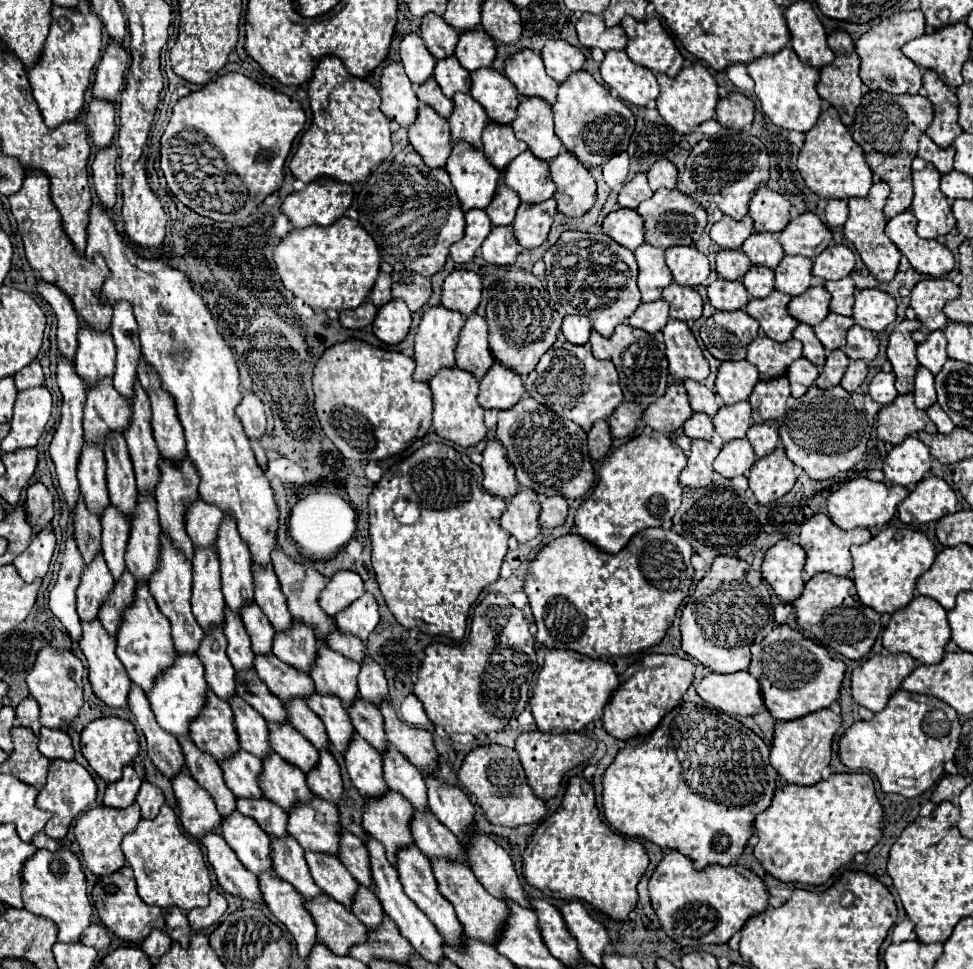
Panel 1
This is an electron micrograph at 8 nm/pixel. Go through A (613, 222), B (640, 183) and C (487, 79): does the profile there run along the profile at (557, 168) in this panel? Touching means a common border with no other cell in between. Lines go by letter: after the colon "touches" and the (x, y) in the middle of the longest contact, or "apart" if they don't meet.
A: apart
B: apart
C: apart

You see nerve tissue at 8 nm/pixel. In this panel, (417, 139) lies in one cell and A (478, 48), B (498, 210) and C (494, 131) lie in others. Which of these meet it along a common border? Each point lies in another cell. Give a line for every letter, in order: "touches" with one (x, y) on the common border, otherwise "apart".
A: apart
B: apart
C: apart

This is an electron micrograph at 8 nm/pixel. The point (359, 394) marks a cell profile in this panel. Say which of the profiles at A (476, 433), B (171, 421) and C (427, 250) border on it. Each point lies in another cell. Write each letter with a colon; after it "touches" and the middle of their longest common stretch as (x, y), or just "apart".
A: touches (432, 406)
B: apart
C: apart

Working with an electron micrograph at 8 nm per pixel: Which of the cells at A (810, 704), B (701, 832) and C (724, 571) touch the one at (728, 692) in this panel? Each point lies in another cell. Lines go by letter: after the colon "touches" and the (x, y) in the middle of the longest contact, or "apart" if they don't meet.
A: touches (758, 685)
B: touches (722, 714)
C: touches (728, 673)

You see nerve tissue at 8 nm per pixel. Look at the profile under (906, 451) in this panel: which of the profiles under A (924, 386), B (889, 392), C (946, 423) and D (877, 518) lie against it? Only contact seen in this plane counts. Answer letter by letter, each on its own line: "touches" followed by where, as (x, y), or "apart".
A: apart
B: apart
C: apart
D: touches (896, 484)

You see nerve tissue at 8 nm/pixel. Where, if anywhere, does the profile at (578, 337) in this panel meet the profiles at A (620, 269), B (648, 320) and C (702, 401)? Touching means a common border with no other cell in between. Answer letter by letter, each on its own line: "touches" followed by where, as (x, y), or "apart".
A: touches (581, 315)
B: apart
C: apart

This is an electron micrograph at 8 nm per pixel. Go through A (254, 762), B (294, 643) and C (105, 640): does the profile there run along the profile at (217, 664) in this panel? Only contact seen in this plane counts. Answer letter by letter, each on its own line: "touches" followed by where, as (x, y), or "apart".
A: apart
B: apart
C: apart

